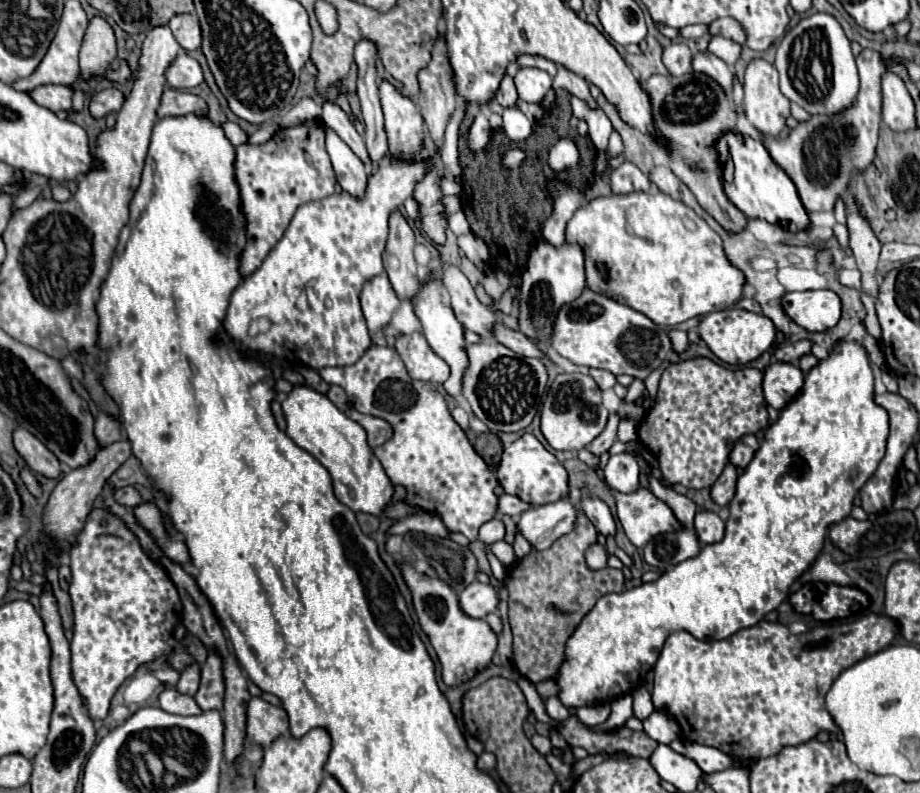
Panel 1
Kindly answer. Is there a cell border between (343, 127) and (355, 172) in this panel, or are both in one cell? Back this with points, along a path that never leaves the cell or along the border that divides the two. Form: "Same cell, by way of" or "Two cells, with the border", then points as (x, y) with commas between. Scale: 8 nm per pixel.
Two cells, with the border (325, 127), (334, 130), (352, 149), (352, 152), (369, 167)

